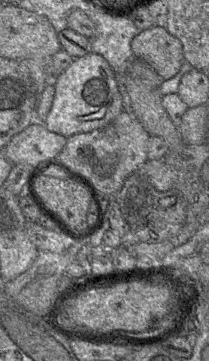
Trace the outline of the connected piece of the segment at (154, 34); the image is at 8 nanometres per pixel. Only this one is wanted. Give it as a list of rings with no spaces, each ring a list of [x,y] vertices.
[[[153,26],[140,31],[131,41],[135,58],[149,64],[164,80],[174,77],[185,62],[181,42],[172,36],[165,27]]]

